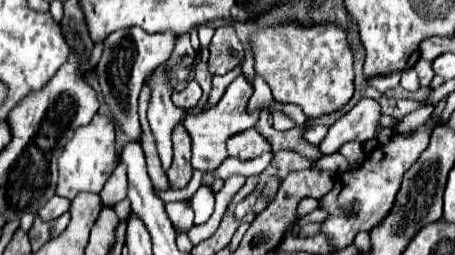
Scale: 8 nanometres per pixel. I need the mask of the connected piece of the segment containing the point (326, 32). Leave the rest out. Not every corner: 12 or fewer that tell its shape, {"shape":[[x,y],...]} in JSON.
{"shape":[[334,22],[250,36],[274,100],[308,118],[354,94],[352,50]]}

